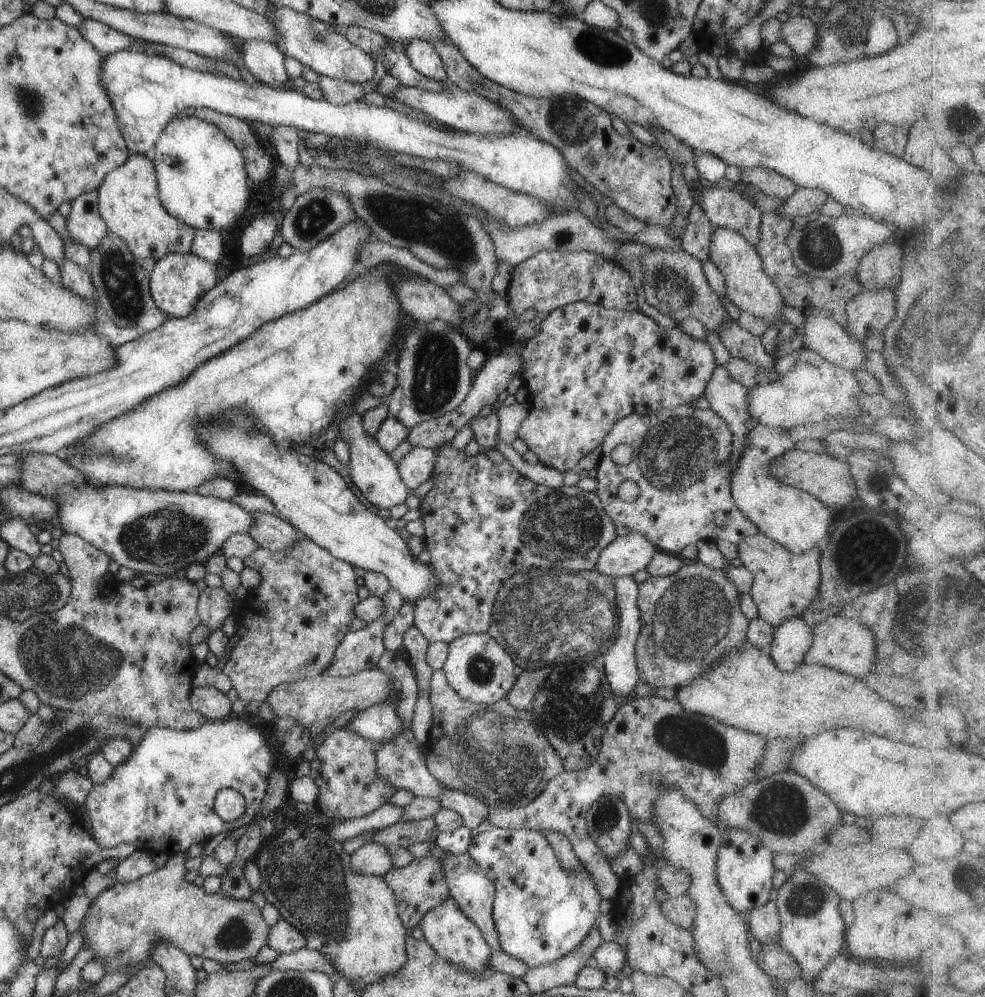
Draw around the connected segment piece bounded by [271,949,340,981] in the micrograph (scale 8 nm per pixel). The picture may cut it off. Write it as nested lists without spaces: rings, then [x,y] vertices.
[[[299,949],[290,953],[281,953],[271,963],[274,970],[287,971],[319,971],[326,974],[332,981],[337,981],[340,976],[336,968],[326,960],[324,954],[309,949]]]

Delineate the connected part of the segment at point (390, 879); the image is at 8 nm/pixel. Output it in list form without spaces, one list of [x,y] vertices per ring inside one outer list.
[[[432,856],[414,858],[414,862],[408,864],[406,868],[392,867],[392,870],[383,878],[384,882],[394,892],[398,917],[402,920],[406,929],[413,929],[418,926],[428,910],[432,910],[436,904],[442,904],[444,900],[451,898],[446,880],[444,880],[442,864]]]

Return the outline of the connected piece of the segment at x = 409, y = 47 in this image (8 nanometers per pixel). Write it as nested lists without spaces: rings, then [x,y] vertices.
[[[413,39],[405,45],[405,54],[410,60],[410,66],[418,74],[434,81],[448,81],[449,76],[446,74],[442,58],[429,41]]]

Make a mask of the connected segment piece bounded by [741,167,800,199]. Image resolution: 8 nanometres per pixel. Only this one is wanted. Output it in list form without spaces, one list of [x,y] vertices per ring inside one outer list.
[[[761,167],[742,170],[741,180],[743,183],[761,190],[764,194],[779,199],[792,197],[800,188],[792,180]]]

